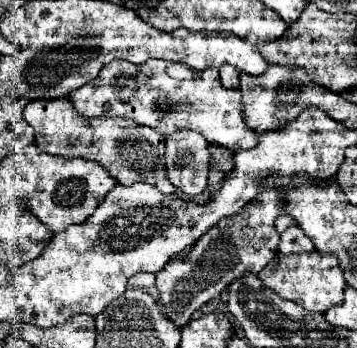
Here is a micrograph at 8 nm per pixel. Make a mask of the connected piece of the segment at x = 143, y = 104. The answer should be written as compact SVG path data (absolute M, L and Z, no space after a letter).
M150 60L144 64L110 62L106 64L94 82L74 90L72 106L80 116L126 116L142 126L150 126L168 136L176 130L194 130L208 138L212 144L226 148L246 150L256 146L258 132L250 130L242 118L240 90L226 90L220 86L220 78L214 78L214 68L204 72L190 72L188 66Z

